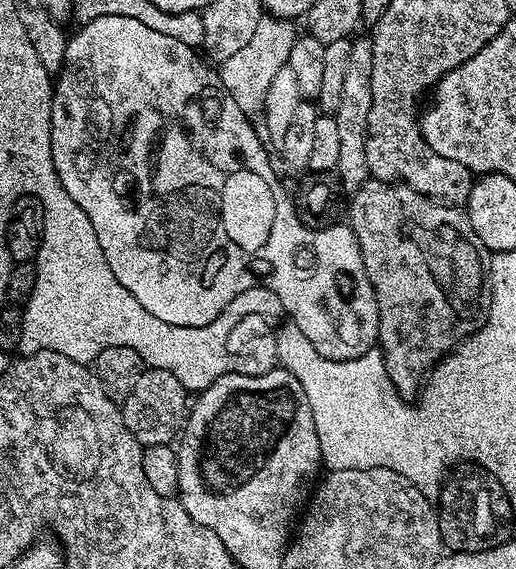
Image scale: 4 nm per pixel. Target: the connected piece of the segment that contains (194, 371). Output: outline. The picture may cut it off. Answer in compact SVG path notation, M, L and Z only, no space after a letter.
M61 192L57 197L40 197L44 208L44 234L42 235L42 247L35 259L36 282L34 283L34 295L30 295L28 304L23 306L24 322L22 323L22 335L19 352L27 355L36 353L39 349L58 351L58 355L66 355L75 361L85 363L95 362L96 356L106 347L121 345L138 351L138 355L149 369L165 369L170 375L178 378L178 383L189 391L199 391L210 387L223 373L229 372L226 359L226 339L232 330L234 319L246 315L262 315L269 319L275 318L275 313L281 312L278 303L278 295L259 283L253 284L250 291L242 291L242 295L236 296L228 304L228 309L214 319L214 323L206 323L202 327L174 327L170 323L162 323L134 299L122 283L114 277L114 271L110 269L110 263L106 261L106 255L102 253L102 246L98 243L98 235L94 235L94 226L90 224L90 218L86 211L70 199L70 195Z

